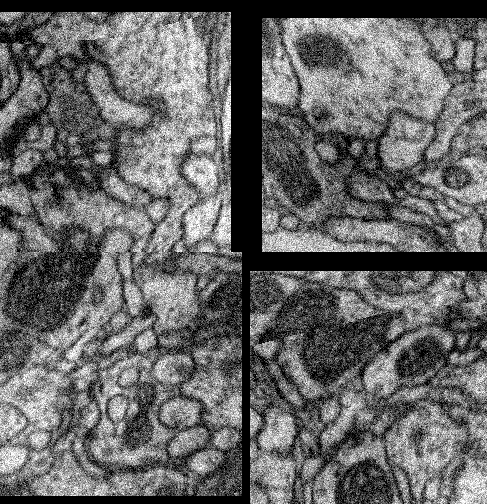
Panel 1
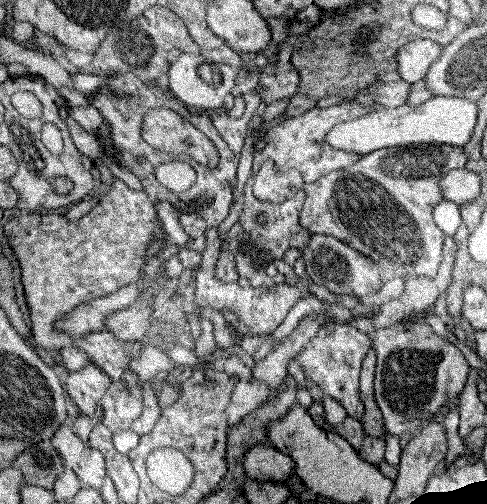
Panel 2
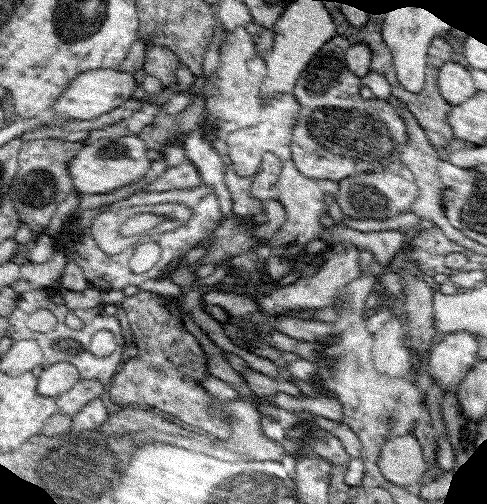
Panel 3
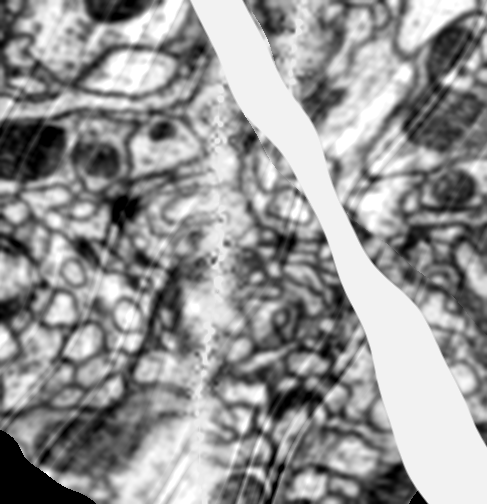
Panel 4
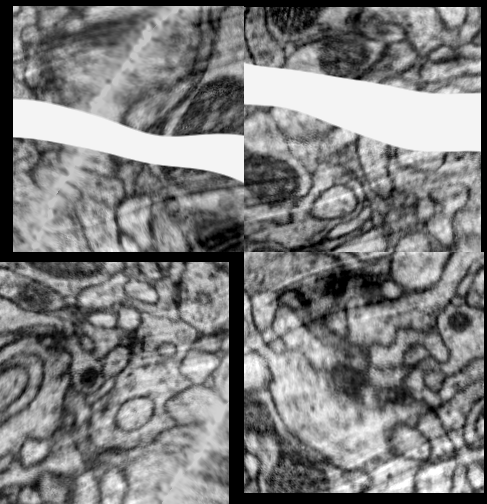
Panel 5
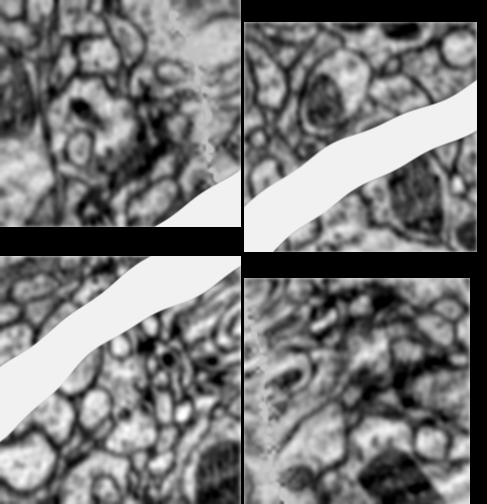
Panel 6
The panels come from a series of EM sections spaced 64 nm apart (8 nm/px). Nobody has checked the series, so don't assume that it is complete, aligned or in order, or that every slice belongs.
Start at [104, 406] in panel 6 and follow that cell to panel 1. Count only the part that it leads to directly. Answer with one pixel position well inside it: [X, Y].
[172, 370]

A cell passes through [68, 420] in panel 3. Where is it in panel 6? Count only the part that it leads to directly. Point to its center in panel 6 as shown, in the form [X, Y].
[5, 312]

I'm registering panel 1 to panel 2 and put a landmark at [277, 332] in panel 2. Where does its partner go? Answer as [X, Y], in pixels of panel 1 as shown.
[482, 403]

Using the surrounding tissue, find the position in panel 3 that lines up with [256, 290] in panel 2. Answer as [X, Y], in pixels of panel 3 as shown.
[308, 273]

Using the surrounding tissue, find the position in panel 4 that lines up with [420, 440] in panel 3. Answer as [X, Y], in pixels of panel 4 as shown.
[474, 364]

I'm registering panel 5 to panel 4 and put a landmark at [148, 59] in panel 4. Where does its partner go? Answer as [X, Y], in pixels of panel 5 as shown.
[400, 260]

